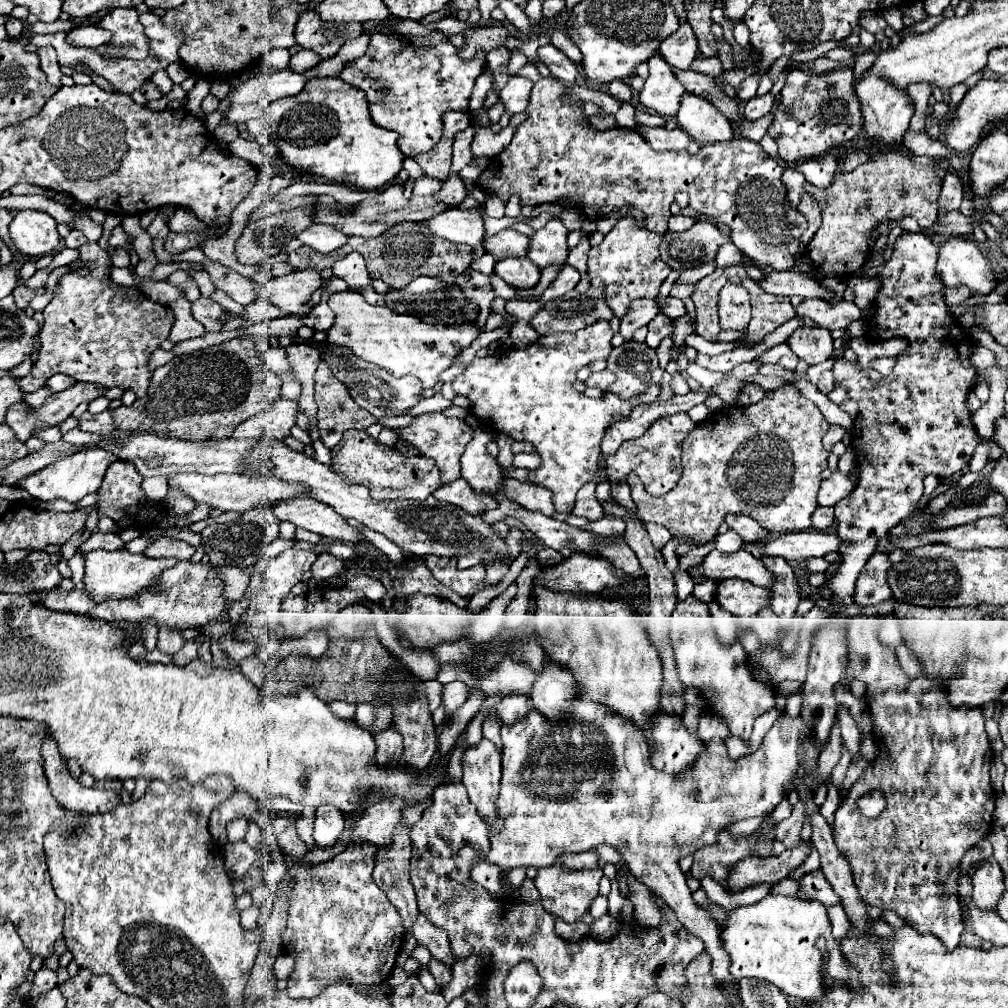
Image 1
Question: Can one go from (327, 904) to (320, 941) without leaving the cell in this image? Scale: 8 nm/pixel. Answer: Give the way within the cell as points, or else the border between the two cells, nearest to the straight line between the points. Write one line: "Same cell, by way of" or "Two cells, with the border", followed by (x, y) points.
Same cell, by way of (307, 921), (313, 943)

